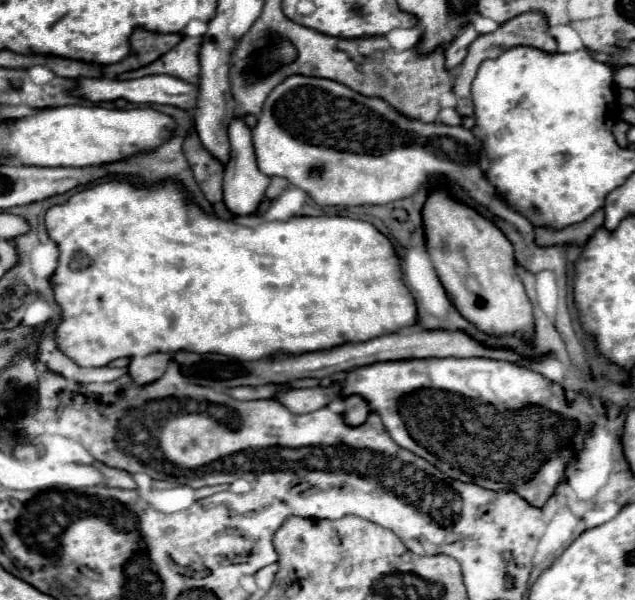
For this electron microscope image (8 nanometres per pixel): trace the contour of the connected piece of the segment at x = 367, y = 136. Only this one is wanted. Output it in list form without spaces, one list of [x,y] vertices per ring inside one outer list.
[[[289,75],[283,83],[279,83],[267,97],[265,105],[263,105],[263,113],[257,121],[257,127],[253,127],[253,147],[255,147],[255,155],[257,155],[257,149],[259,149],[259,169],[261,173],[273,177],[285,177],[289,183],[293,183],[295,187],[301,187],[303,191],[307,191],[311,195],[311,199],[317,203],[317,205],[345,205],[345,207],[351,207],[351,205],[385,205],[385,203],[391,203],[391,201],[397,201],[397,199],[403,199],[403,197],[411,197],[419,185],[427,183],[427,179],[433,179],[433,181],[449,181],[453,187],[457,189],[465,189],[469,193],[471,199],[475,199],[479,205],[485,205],[489,207],[495,215],[503,215],[505,221],[509,221],[511,225],[515,225],[521,233],[529,235],[533,233],[533,225],[531,221],[521,215],[519,211],[515,211],[513,207],[507,205],[507,201],[497,193],[497,189],[493,187],[493,183],[487,179],[487,175],[483,173],[483,169],[479,167],[479,151],[483,149],[483,143],[465,127],[449,127],[449,125],[443,125],[443,123],[415,123],[415,121],[409,121],[409,119],[403,119],[403,115],[399,115],[393,107],[389,107],[385,101],[381,99],[369,99],[369,97],[363,97],[359,95],[357,91],[351,91],[349,87],[343,87],[341,83],[335,83],[331,79],[323,79],[323,77],[305,77],[305,75]]]

